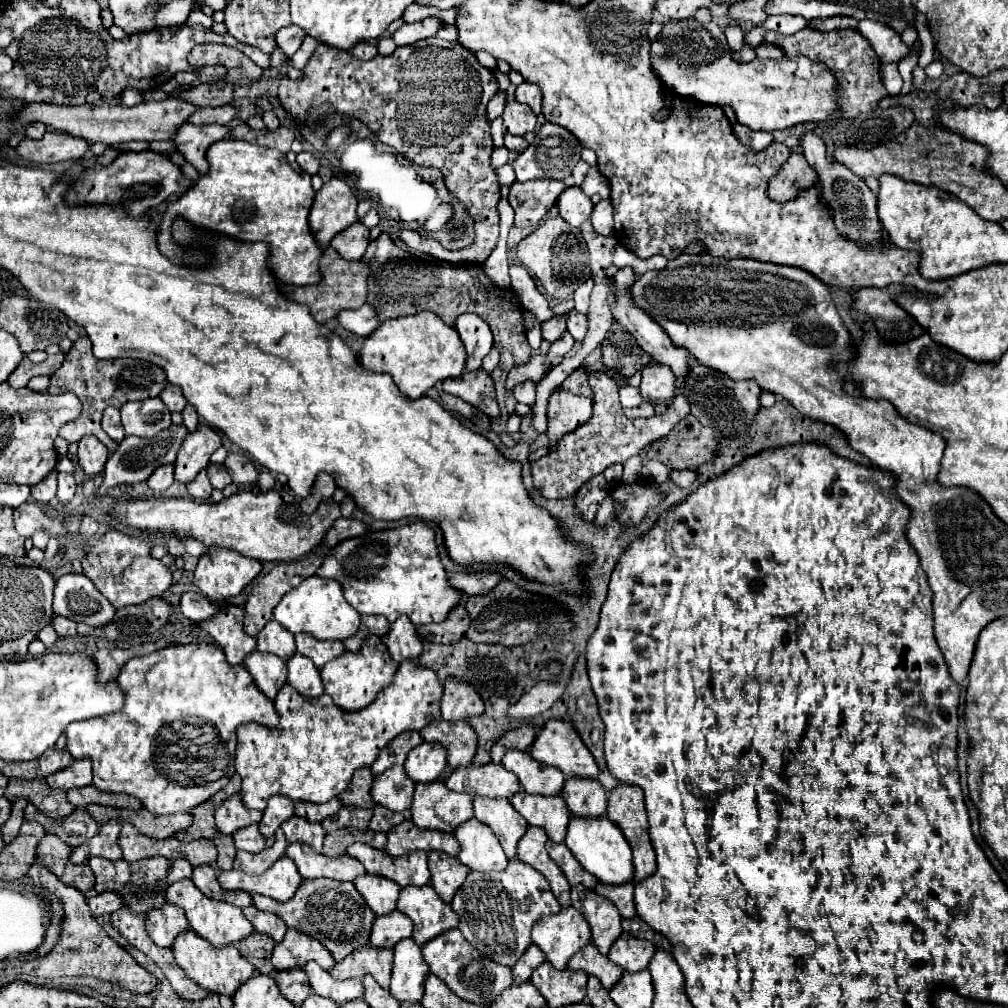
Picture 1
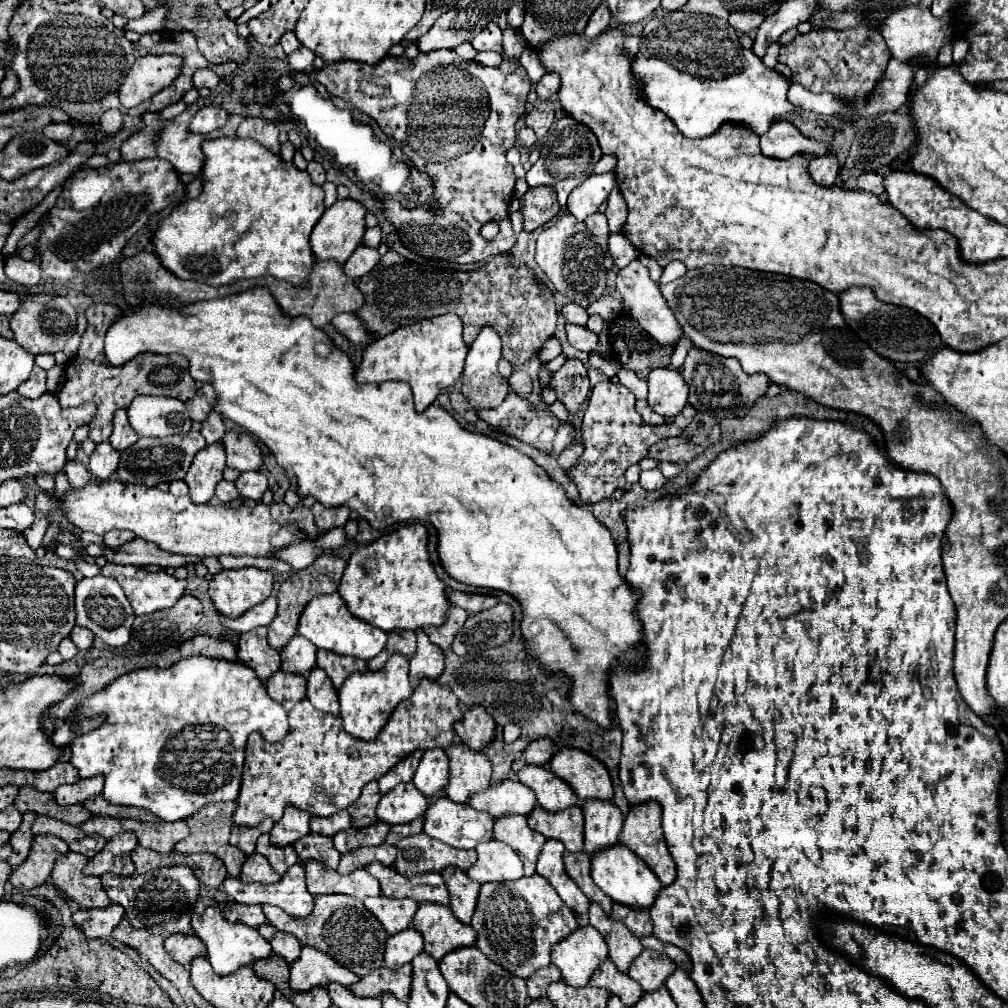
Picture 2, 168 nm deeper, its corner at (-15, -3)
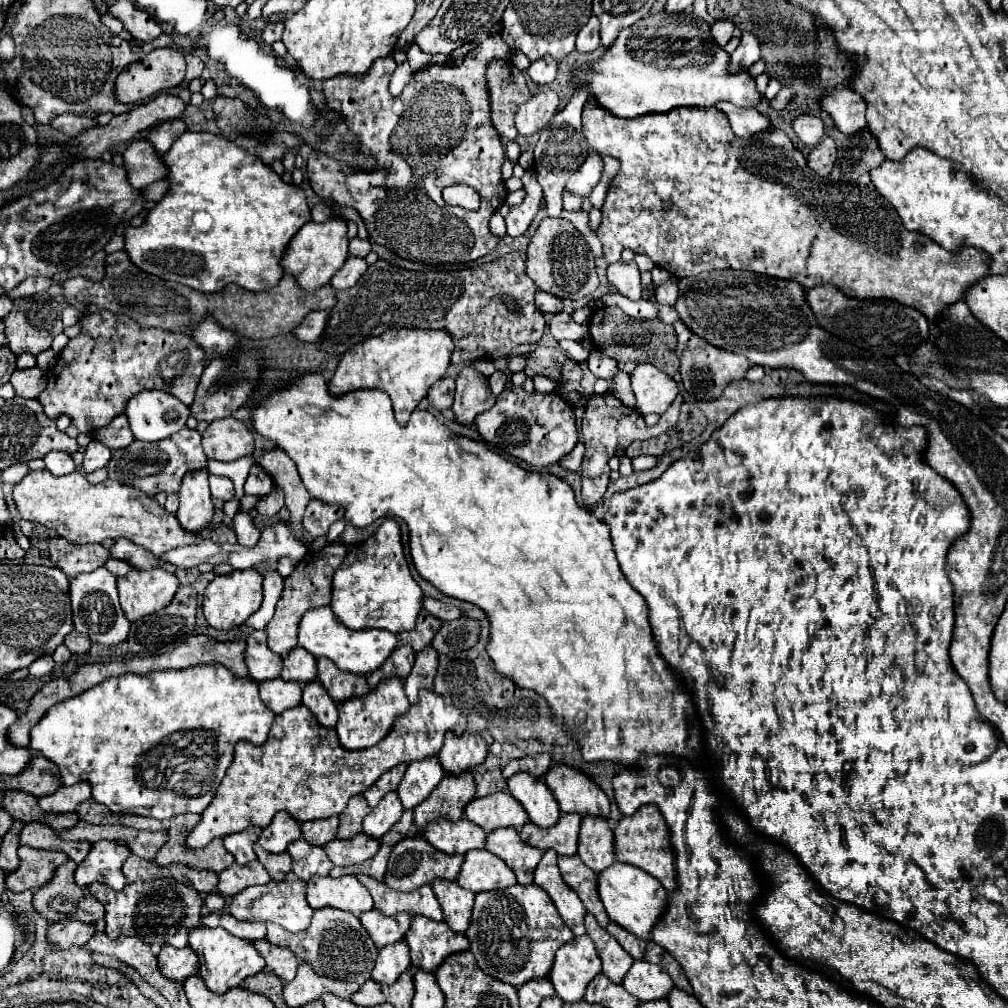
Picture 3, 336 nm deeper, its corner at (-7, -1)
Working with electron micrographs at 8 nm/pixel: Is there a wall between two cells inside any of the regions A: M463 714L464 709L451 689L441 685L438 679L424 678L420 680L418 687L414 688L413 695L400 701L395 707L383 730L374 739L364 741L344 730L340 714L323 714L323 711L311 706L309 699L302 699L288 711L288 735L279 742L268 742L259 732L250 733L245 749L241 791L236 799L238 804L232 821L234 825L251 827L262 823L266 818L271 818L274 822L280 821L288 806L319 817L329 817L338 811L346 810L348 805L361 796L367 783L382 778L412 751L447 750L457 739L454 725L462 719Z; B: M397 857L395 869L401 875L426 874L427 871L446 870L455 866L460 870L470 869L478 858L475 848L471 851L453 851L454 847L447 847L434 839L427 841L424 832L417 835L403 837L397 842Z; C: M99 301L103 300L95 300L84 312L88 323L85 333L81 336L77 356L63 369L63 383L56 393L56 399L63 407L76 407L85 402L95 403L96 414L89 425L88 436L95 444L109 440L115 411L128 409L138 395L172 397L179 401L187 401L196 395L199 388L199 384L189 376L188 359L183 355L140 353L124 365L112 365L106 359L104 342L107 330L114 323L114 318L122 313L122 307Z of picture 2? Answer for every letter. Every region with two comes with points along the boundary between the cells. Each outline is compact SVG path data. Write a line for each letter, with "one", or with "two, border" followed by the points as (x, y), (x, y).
A: one
B: one
C: one

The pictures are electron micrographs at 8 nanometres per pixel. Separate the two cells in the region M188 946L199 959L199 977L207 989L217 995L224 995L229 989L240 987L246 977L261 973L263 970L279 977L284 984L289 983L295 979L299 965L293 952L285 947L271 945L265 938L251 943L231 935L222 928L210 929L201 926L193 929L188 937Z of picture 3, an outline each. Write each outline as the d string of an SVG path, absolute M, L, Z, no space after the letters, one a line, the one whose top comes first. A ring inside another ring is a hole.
M201 926L201 928L193 929L188 937L188 946L199 959L199 977L207 989L217 995L224 995L229 989L240 987L246 977L261 973L266 966L253 943L235 937L222 928L210 929Z
M265 938L254 941L253 946L266 963L264 970L271 972L272 976L279 977L284 984L295 979L299 962L292 951L271 945L271 942L266 941Z

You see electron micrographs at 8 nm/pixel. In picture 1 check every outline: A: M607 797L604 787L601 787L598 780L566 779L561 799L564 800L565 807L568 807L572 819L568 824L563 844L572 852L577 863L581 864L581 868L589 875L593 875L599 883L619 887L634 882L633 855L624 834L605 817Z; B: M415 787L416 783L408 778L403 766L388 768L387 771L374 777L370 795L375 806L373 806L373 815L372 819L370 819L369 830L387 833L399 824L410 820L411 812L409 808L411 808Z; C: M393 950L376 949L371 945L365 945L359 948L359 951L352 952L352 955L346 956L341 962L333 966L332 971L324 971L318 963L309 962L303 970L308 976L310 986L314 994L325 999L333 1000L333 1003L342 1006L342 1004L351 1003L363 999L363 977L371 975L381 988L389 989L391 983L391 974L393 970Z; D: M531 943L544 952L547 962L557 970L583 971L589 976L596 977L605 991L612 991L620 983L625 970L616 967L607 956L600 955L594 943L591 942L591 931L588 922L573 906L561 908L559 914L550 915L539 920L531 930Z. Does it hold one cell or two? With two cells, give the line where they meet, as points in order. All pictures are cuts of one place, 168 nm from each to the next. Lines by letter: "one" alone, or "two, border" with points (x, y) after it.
A: two, border (604, 817), (588, 818), (572, 818)
B: two, border (375, 805), (378, 804), (398, 812), (406, 808), (408, 809)
C: two, border (329, 971), (329, 974), (334, 979), (359, 978), (361, 980)
D: two, border (590, 942), (567, 962), (567, 968)

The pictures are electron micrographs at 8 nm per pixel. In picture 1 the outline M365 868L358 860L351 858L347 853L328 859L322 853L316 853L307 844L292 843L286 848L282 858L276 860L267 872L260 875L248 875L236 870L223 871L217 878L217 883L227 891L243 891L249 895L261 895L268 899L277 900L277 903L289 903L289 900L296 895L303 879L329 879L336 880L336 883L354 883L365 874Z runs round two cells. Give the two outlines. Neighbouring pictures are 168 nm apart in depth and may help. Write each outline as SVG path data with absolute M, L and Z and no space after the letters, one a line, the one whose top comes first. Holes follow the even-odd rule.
M289 844L285 856L296 864L302 879L329 879L336 880L336 883L354 883L354 880L366 872L363 864L347 853L335 859L328 859L324 854L313 851L307 844Z
M285 855L260 875L248 875L234 869L221 873L217 883L225 892L243 891L249 895L261 895L277 900L277 903L289 903L303 881L296 864Z

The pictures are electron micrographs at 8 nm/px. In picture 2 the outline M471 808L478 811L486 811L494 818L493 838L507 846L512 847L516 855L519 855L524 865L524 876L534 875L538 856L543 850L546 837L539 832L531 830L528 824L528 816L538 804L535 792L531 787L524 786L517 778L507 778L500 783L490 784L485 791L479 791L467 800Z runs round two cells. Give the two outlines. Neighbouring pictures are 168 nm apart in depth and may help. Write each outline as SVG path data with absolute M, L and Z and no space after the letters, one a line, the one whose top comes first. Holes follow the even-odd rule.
M507 778L500 783L490 784L485 791L479 791L467 800L471 808L486 811L492 818L504 814L529 816L538 804L535 792L524 786L517 778Z
M504 814L494 818L493 838L512 847L524 865L524 876L534 875L538 856L543 850L546 837L531 830L528 816Z

